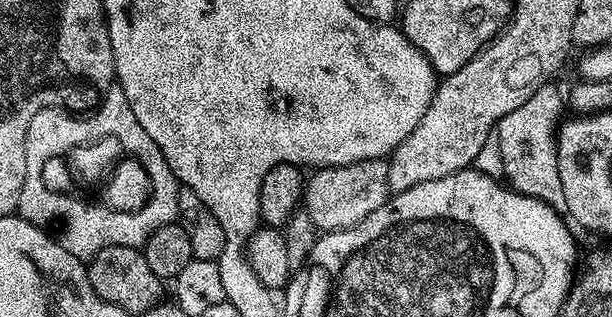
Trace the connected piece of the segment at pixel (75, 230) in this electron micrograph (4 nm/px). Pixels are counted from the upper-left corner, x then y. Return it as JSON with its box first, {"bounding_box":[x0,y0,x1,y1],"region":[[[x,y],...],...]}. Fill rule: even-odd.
{"bounding_box":[16,86,182,261],"region":[[[120,86],[109,87],[99,107],[87,117],[77,117],[54,107],[34,113],[24,140],[26,181],[22,184],[16,211],[26,221],[48,232],[58,241],[58,245],[62,245],[62,249],[66,249],[66,253],[74,253],[74,257],[87,261],[110,245],[143,248],[144,242],[148,240],[150,233],[154,233],[154,229],[162,229],[162,225],[177,222],[178,193],[182,184],[177,179],[174,169],[170,169],[166,157],[162,157],[162,149],[158,149],[150,133],[146,133],[146,129],[138,125],[138,117],[134,117],[134,109],[130,109],[130,101],[126,101],[126,93],[122,93]],[[103,135],[109,135],[119,141],[121,148],[131,158],[137,159],[150,177],[148,199],[136,211],[112,211],[103,205],[88,208],[72,207],[71,194],[46,189],[42,182],[42,165],[46,165],[46,161],[53,158],[55,151],[52,150],[55,147],[80,147],[83,143],[89,143],[90,140]]]}

